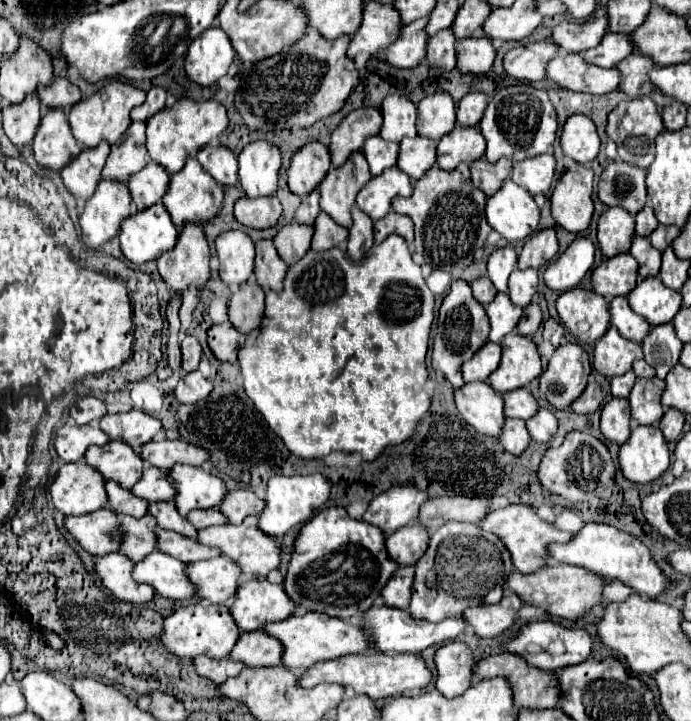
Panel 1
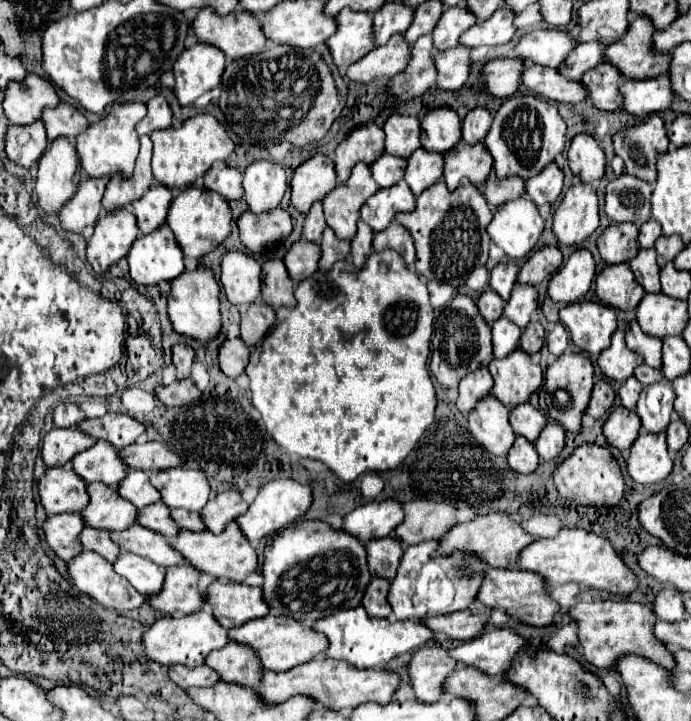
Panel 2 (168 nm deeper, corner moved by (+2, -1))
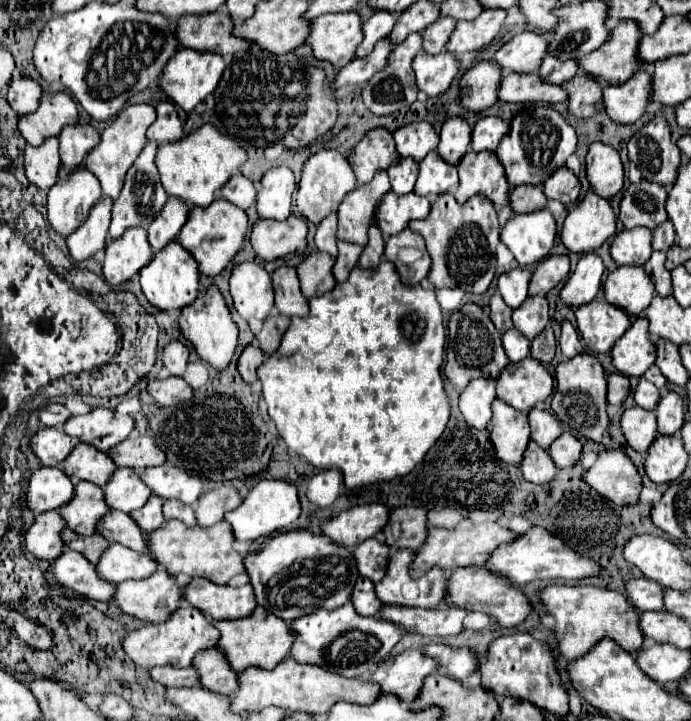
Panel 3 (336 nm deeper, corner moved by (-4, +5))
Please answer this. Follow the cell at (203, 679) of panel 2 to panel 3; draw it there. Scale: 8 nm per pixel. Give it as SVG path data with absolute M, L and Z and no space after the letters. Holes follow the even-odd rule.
M154 667L150 677L164 687L194 687L198 681L196 669L174 669L174 667Z

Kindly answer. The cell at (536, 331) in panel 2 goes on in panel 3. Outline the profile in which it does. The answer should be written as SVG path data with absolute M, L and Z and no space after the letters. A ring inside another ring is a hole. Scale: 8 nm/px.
M544 329L534 341L532 341L532 357L538 359L540 363L548 365L554 359L554 351L556 351L556 343L554 343L554 333L552 329Z

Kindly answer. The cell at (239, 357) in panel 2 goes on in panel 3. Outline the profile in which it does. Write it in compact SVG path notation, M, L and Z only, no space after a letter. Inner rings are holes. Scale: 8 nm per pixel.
M250 345L242 351L242 355L238 359L238 371L246 383L254 383L258 379L256 369L262 365L262 361L264 361L264 353L260 347Z

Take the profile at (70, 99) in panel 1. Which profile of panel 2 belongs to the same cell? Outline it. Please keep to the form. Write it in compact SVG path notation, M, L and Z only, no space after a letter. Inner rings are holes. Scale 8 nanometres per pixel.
M60 101L60 107L52 107L52 109L46 107L42 121L48 133L48 141L54 141L56 137L74 139L88 125L86 117L74 105L68 105L62 101Z

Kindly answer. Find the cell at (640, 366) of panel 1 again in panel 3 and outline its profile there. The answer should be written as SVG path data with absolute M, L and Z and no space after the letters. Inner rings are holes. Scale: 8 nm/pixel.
M652 365L652 367L644 373L644 377L646 377L650 383L654 383L658 389L664 389L664 385L666 385L666 377L660 373L660 369L658 369L656 365Z

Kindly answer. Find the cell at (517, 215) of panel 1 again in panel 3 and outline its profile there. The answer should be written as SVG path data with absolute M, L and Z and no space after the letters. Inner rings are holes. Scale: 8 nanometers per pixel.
M548 209L514 215L500 233L500 241L514 253L516 261L526 265L536 265L544 261L556 239L556 221Z

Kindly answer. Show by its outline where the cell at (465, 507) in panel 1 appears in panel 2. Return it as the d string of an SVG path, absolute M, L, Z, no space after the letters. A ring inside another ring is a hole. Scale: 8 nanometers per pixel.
M416 499L404 503L404 511L406 519L396 527L396 537L408 545L424 539L442 539L458 523L456 507L448 501Z

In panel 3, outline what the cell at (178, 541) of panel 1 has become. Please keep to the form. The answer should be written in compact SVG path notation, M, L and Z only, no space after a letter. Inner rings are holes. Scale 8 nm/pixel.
M108 511L96 529L108 543L120 543L138 553L146 553L146 533L138 529L130 515L122 511Z

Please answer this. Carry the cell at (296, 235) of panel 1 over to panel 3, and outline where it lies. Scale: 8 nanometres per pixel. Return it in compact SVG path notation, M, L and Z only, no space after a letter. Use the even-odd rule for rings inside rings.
M322 251L312 253L298 265L298 277L306 299L334 289L336 279L332 275L332 267L334 267L334 257Z

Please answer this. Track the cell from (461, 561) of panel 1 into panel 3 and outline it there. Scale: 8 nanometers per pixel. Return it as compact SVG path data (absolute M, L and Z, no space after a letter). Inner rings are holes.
M392 549L390 551L390 561L386 567L386 577L382 577L382 581L374 583L374 591L376 597L386 603L386 605L404 605L404 607L422 607L422 609L436 609L446 595L446 575L442 575L442 571L430 569L426 575L422 575L420 579L412 579L408 575L408 565L414 559L414 551L408 549Z

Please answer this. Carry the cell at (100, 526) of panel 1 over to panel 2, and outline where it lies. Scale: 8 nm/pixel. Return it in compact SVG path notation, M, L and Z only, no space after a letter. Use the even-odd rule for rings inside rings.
M60 513L52 515L44 523L44 533L46 533L46 543L54 553L70 561L72 557L80 555L84 547L80 547L80 531L84 529L84 517L80 513Z

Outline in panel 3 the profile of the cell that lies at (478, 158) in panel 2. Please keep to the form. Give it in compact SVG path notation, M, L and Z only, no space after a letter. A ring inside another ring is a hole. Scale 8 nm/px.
M468 151L466 157L458 165L460 185L454 193L458 203L466 203L474 195L484 195L502 211L502 207L510 205L510 185L504 177L504 169L494 153Z

